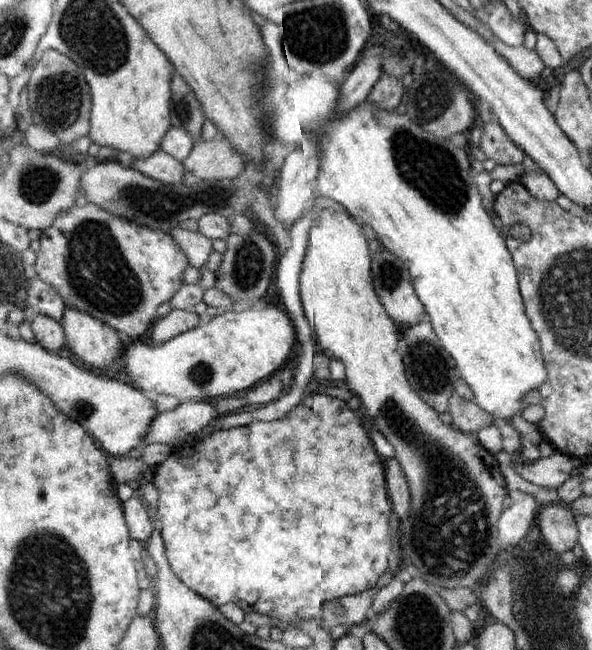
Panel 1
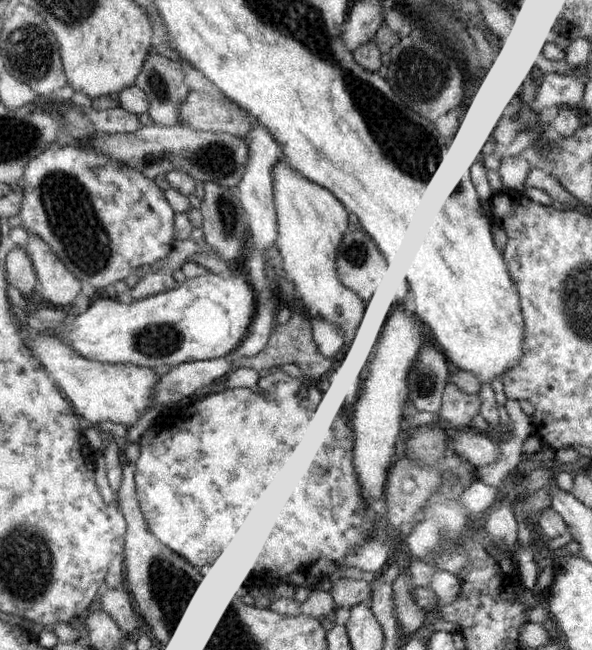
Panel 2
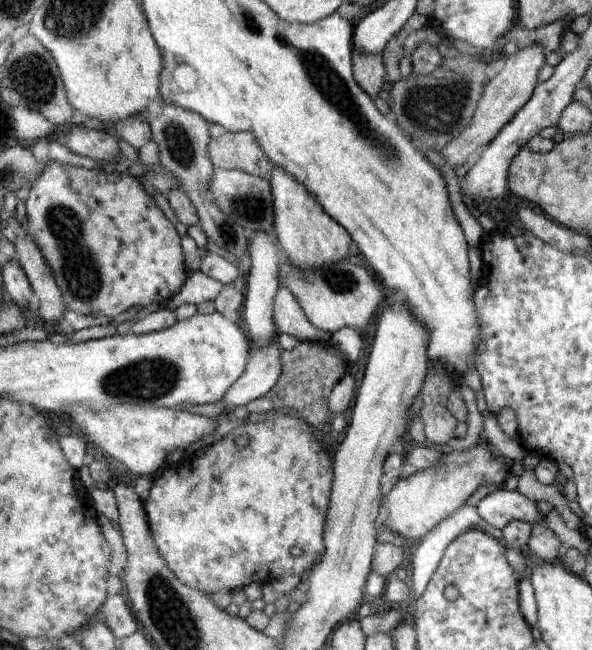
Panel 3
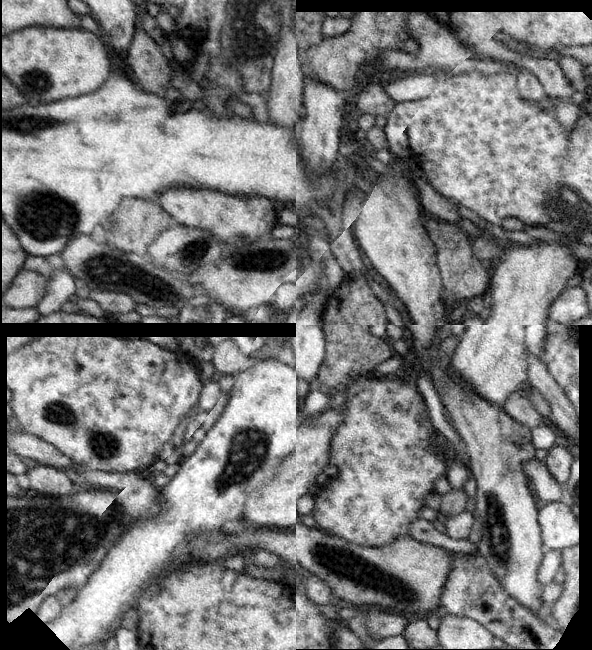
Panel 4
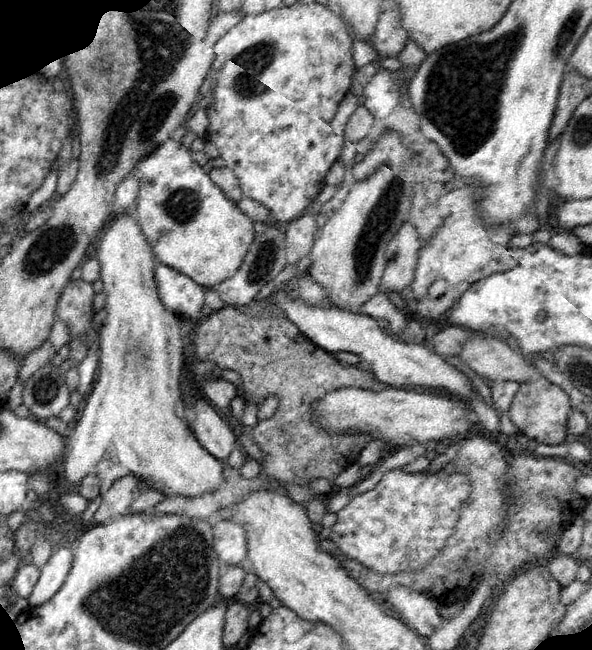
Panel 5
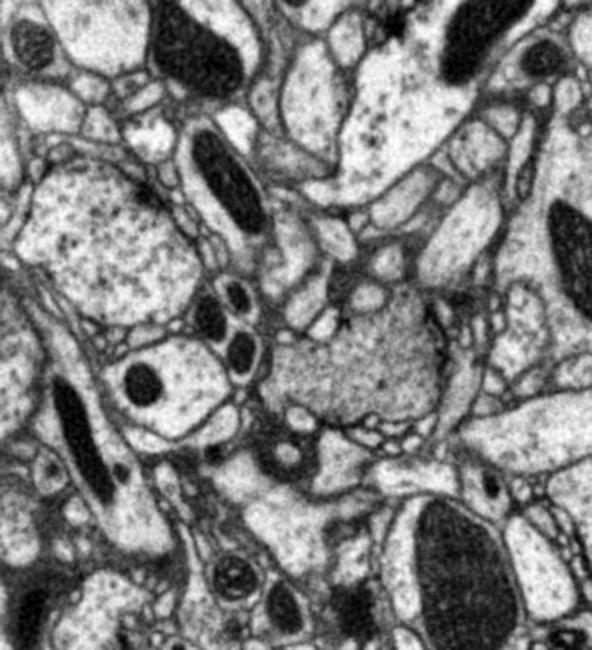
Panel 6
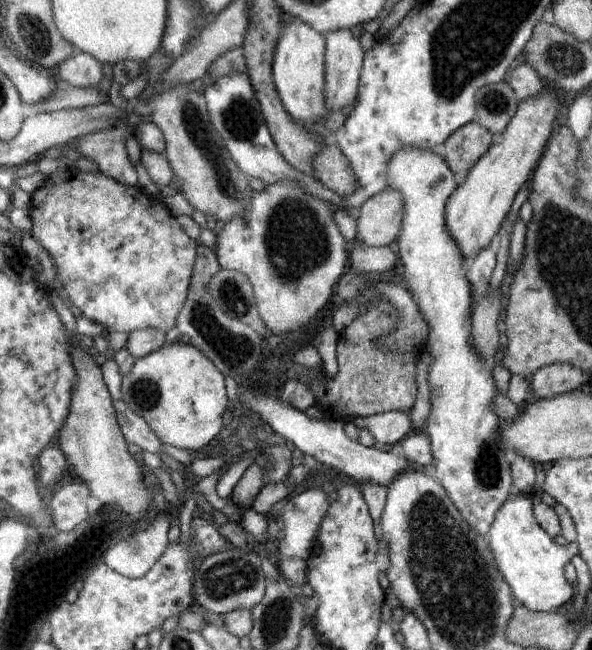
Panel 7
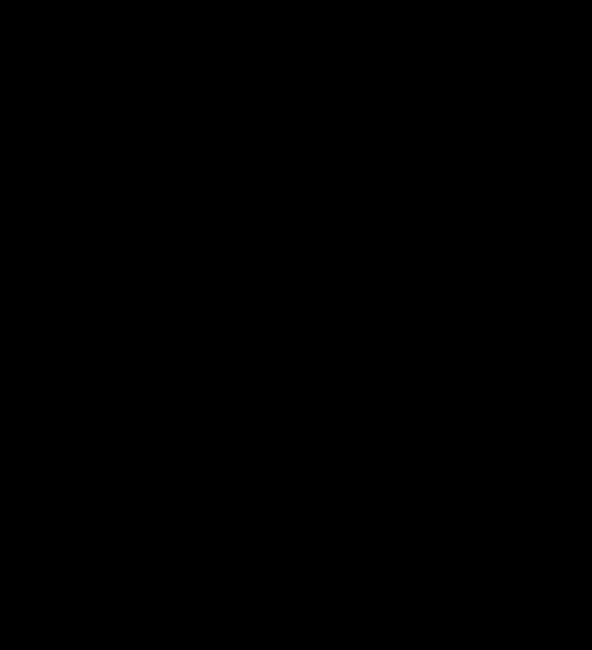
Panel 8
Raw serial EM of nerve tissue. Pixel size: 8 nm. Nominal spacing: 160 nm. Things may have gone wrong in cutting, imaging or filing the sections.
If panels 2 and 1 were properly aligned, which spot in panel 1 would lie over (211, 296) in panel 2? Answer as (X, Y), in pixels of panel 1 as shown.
(234, 333)

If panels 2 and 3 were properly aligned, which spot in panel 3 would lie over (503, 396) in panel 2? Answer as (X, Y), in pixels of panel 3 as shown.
(488, 420)

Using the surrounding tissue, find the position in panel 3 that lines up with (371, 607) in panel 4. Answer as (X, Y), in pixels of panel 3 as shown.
(131, 602)

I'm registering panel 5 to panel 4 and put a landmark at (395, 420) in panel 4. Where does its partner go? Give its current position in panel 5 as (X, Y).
(151, 372)

